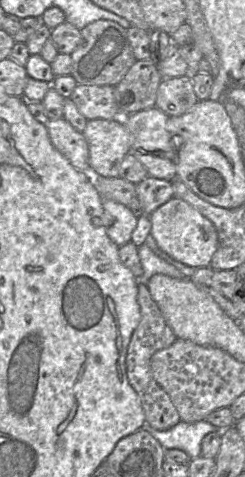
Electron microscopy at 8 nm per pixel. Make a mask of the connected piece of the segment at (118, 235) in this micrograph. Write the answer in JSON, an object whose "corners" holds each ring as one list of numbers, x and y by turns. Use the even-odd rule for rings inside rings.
{"corners":[[103,199,102,207,103,223,108,237,119,247,130,242,139,214,110,199]]}

